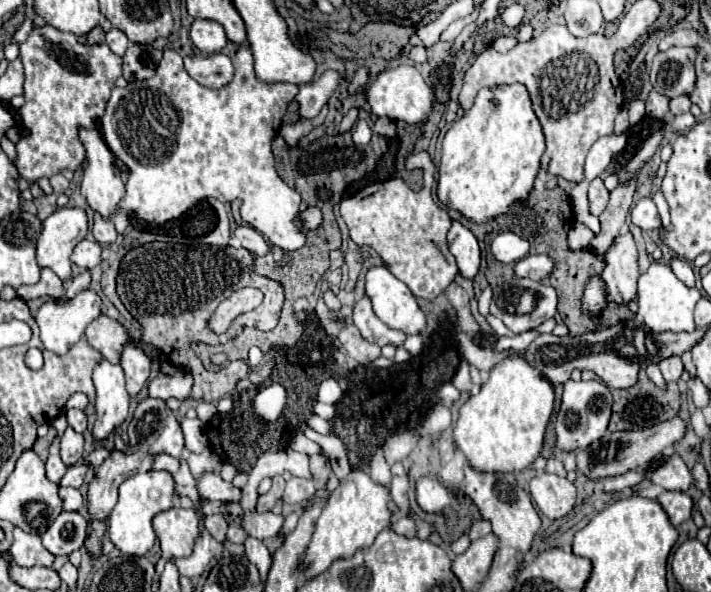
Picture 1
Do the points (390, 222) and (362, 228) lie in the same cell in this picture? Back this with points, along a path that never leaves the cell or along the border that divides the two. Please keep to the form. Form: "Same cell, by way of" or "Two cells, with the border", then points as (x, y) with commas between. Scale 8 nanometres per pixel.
Same cell, by way of (365, 225)

